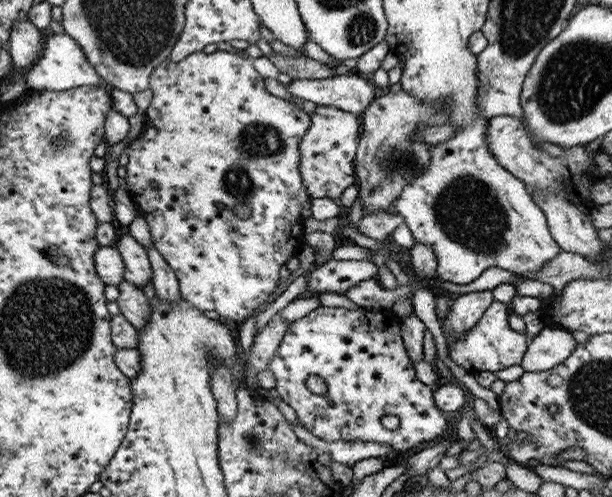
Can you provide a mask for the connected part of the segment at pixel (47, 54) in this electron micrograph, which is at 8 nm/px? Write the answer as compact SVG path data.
M53 33L47 36L47 38L43 40L39 56L25 71L25 88L27 91L47 90L63 92L63 90L69 90L69 88L77 88L83 85L100 87L104 82L93 70L93 67L85 60L83 51L79 48L79 45L65 33Z

